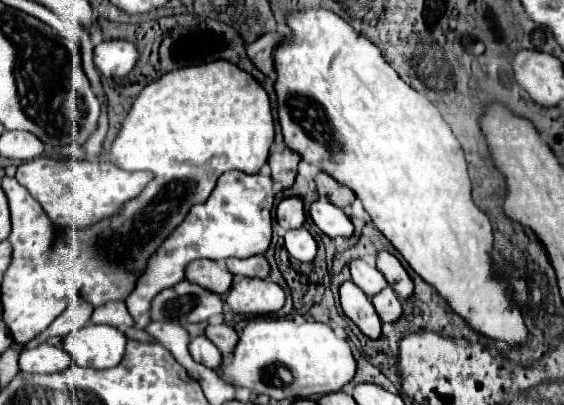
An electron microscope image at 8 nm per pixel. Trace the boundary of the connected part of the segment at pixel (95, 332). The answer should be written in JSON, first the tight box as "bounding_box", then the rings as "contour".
{"bounding_box":[62,324,126,370],"contour":[[[86,324],[84,328],[70,332],[62,340],[62,348],[78,366],[90,366],[98,370],[112,368],[124,356],[126,336],[114,326]]]}

